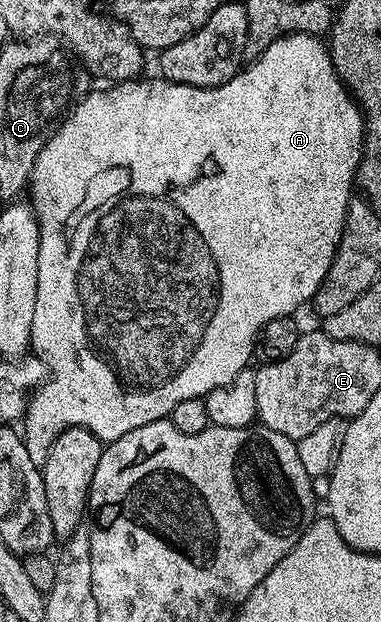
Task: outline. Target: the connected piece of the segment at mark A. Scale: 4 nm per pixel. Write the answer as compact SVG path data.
M293 32L289 36L277 38L264 50L260 56L254 57L242 70L235 73L229 82L225 82L216 88L198 88L188 84L178 84L172 80L154 78L155 80L143 80L136 78L107 86L104 92L92 90L67 113L65 119L56 128L55 133L47 140L47 145L37 154L37 162L31 171L29 181L29 203L35 209L35 217L39 223L39 253L37 254L37 306L33 306L33 330L31 331L30 351L43 361L47 368L49 379L30 397L26 413L21 421L23 445L29 450L29 458L40 466L45 462L53 442L67 428L84 428L94 434L98 440L110 442L121 438L121 434L129 434L129 430L137 430L137 426L149 426L149 422L157 422L170 417L173 406L186 402L189 398L205 398L213 390L221 386L229 386L237 374L241 374L243 368L252 363L255 345L259 339L259 333L273 318L282 316L294 317L295 311L302 304L310 305L323 279L329 274L329 266L337 254L337 246L341 242L341 234L345 230L347 221L347 207L353 195L353 189L357 184L359 164L363 161L363 137L365 135L365 117L363 110L354 96L347 91L343 81L335 73L335 67L331 61L328 45L320 37L306 36L303 32Z

